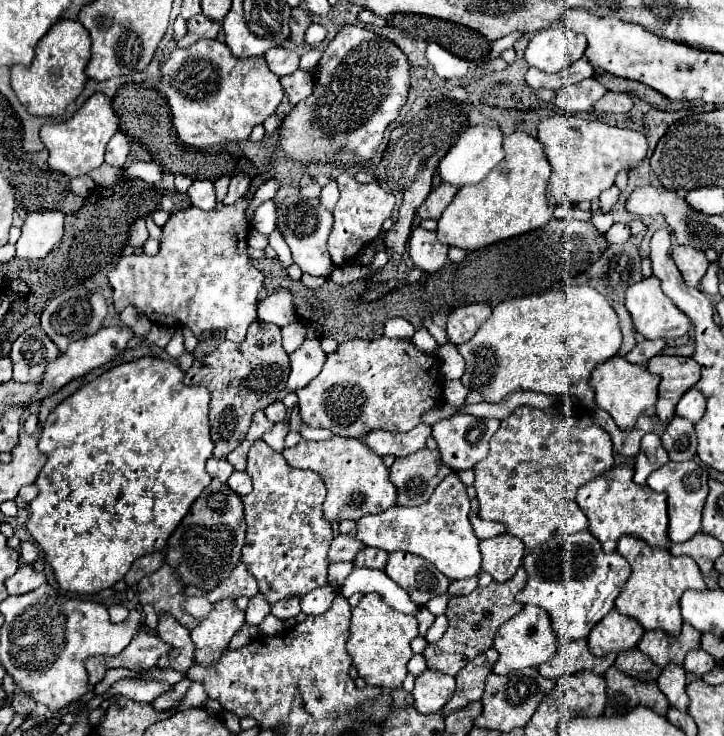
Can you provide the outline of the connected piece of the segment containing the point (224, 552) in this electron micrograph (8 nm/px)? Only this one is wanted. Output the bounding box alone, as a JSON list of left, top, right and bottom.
[166,479,244,593]

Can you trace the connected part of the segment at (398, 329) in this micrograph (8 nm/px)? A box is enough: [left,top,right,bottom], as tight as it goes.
[384,319,414,339]

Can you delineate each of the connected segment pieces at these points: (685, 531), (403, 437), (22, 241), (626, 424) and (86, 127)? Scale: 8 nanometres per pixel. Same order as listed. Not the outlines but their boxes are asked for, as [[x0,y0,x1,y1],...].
[[648,461,708,543],[364,425,430,457],[16,213,64,259],[590,357,660,433],[40,93,118,177]]

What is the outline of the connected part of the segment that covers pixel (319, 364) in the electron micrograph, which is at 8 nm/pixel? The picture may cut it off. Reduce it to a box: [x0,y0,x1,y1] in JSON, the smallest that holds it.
[286,339,326,393]

